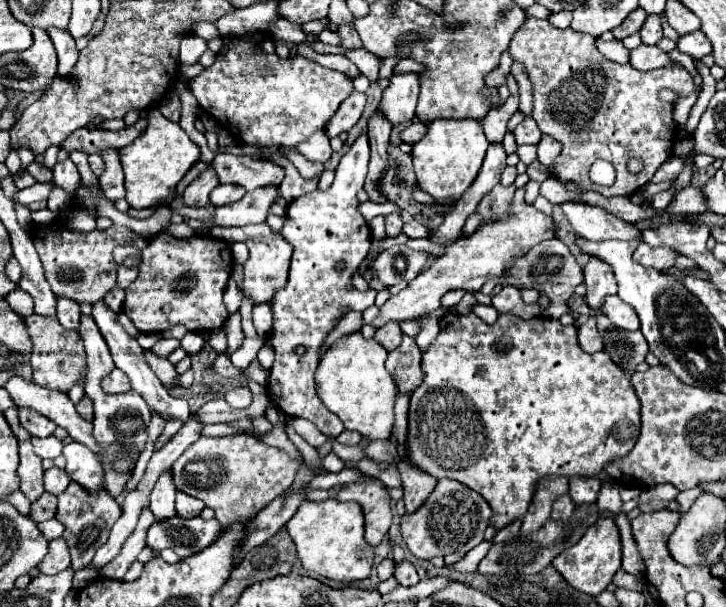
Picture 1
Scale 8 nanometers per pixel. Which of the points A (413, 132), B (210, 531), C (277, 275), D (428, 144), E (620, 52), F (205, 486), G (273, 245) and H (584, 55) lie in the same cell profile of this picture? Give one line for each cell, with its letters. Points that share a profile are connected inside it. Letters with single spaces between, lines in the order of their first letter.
A
B
C G
D
E
F
H

